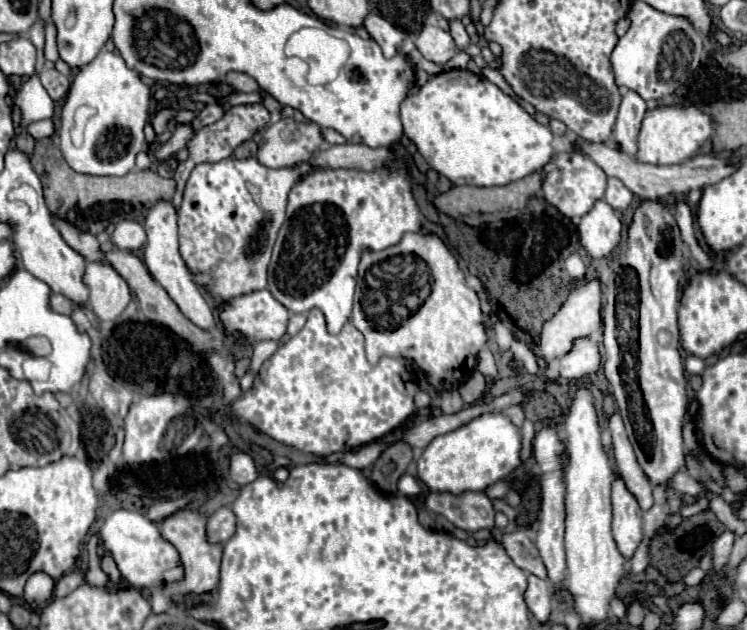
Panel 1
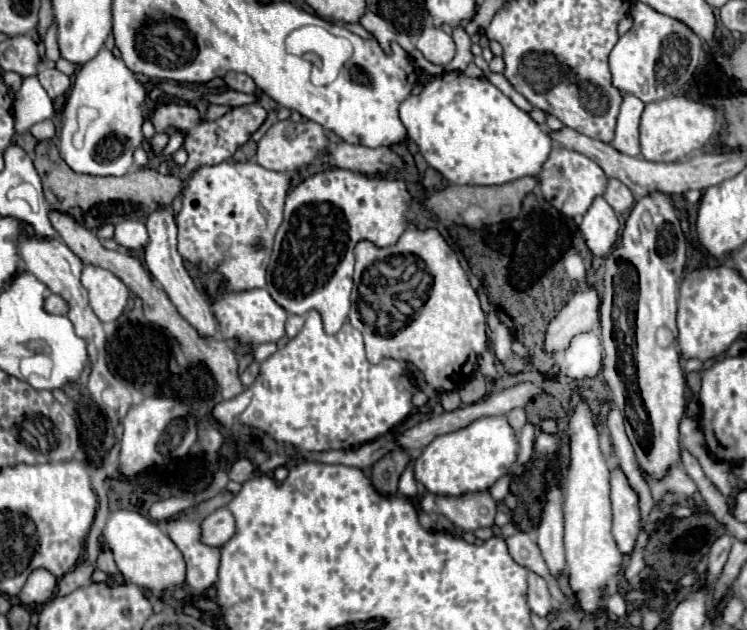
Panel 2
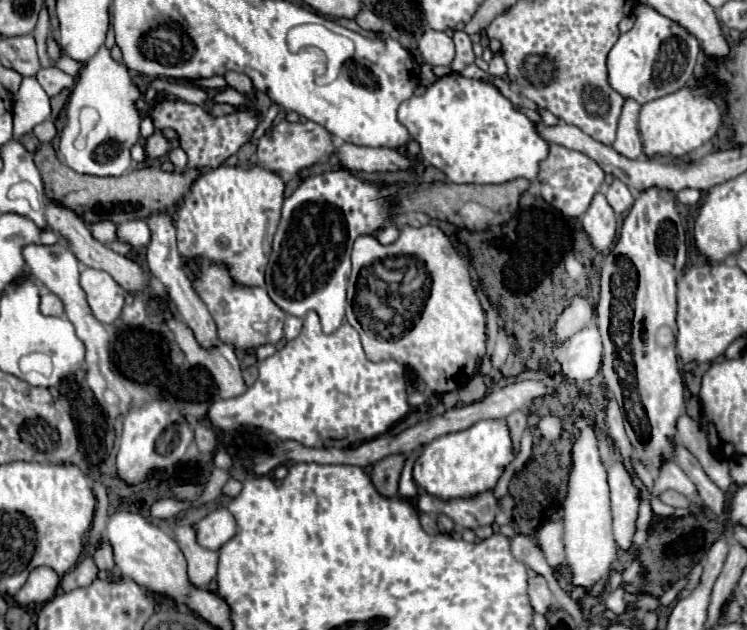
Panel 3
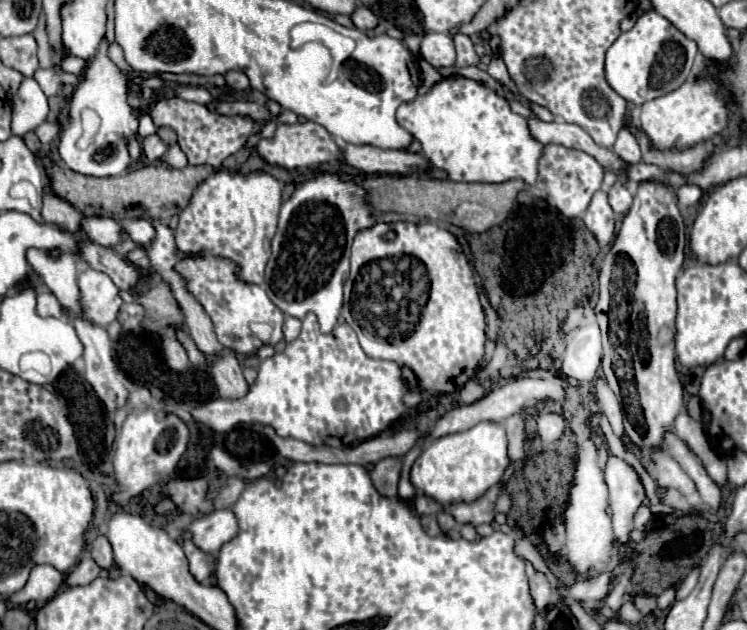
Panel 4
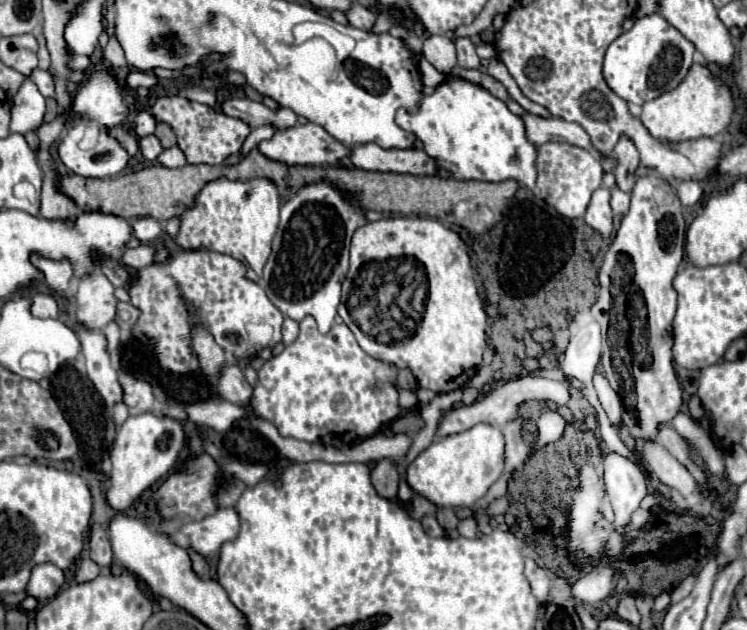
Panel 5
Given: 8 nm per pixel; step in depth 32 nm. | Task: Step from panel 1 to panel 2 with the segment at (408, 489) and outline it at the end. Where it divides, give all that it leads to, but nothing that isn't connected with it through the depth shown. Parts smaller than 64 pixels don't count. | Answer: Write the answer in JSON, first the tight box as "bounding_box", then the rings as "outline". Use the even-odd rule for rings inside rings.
{"bounding_box":[398,467,418,498],"outline":[[[407,467],[404,470],[404,474],[400,476],[400,484],[398,484],[398,490],[408,496],[408,498],[414,498],[418,494],[418,484],[416,484],[416,478],[414,478],[413,467]]]}

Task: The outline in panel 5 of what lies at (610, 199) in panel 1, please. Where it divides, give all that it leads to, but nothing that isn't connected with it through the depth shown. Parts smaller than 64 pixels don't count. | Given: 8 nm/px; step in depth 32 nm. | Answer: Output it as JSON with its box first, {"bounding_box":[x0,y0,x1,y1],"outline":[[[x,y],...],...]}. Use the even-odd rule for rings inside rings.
{"bounding_box":[610,188,630,214],"outline":[[[612,188],[610,190],[610,206],[612,206],[612,210],[614,210],[614,214],[626,214],[628,212],[628,206],[630,206],[630,194],[628,192],[624,192],[624,190],[620,190],[620,188]]]}

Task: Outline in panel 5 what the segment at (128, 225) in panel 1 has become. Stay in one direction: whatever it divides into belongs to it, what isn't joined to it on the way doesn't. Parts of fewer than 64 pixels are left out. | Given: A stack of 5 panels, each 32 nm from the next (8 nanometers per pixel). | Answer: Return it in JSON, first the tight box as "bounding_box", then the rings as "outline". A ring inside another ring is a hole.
{"bounding_box":[128,218,162,244],"outline":[[[134,218],[128,220],[128,224],[132,224],[132,236],[142,244],[154,242],[162,232],[162,224],[154,218]]]}

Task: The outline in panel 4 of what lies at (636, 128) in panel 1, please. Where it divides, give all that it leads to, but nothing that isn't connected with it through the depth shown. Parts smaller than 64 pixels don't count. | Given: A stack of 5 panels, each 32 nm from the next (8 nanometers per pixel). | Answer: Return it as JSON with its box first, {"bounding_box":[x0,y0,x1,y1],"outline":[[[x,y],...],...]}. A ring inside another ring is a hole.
{"bounding_box":[614,106,642,164],"outline":[[[628,106],[626,108],[626,124],[624,128],[618,132],[618,140],[614,144],[614,152],[624,158],[626,162],[634,164],[642,158],[642,152],[640,152],[640,144],[636,140],[636,134],[632,132],[632,122],[634,122],[634,106]]]}

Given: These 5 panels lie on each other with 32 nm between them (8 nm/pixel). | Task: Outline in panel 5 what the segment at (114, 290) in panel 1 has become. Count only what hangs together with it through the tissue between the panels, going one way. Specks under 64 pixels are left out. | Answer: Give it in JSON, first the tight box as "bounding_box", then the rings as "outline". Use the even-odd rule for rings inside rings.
{"bounding_box":[74,272,118,328],"outline":[[[102,272],[86,274],[78,280],[76,310],[74,316],[86,328],[104,328],[116,318],[118,298],[114,296],[114,286]]]}

